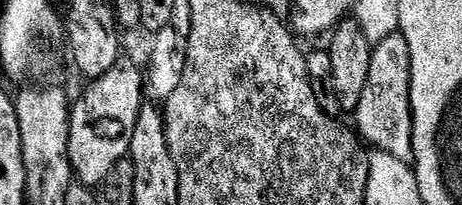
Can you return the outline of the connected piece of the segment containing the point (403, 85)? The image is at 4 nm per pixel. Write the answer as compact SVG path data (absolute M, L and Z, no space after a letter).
M402 33L389 35L372 48L369 79L353 114L354 128L368 146L393 155L398 161L414 162L413 115L411 114L411 56Z

